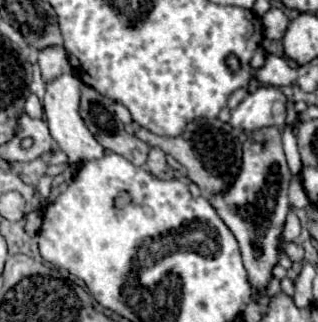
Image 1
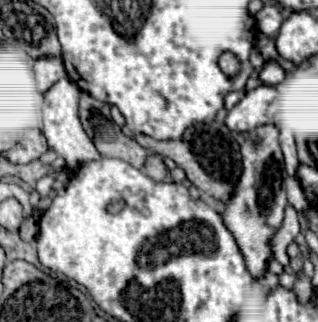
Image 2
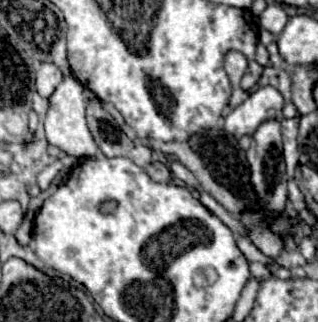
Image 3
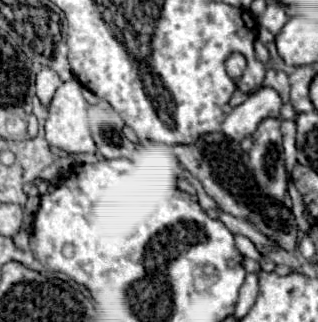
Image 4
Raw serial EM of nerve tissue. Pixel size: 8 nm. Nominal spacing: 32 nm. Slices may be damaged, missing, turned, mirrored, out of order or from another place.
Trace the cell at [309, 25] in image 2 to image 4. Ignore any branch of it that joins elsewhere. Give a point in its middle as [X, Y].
[305, 42]

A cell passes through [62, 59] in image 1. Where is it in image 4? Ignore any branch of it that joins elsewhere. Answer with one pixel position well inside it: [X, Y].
[48, 81]

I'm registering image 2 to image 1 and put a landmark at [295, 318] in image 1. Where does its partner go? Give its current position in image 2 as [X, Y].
[296, 317]

